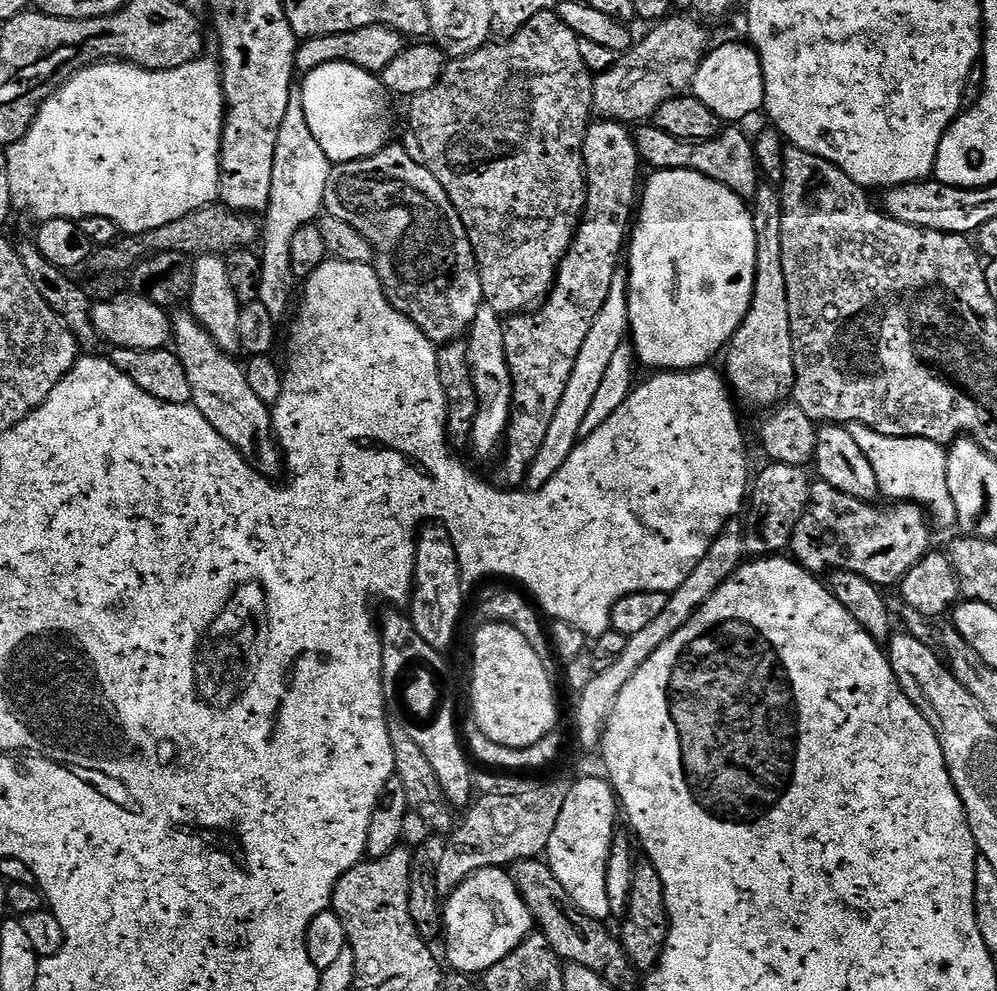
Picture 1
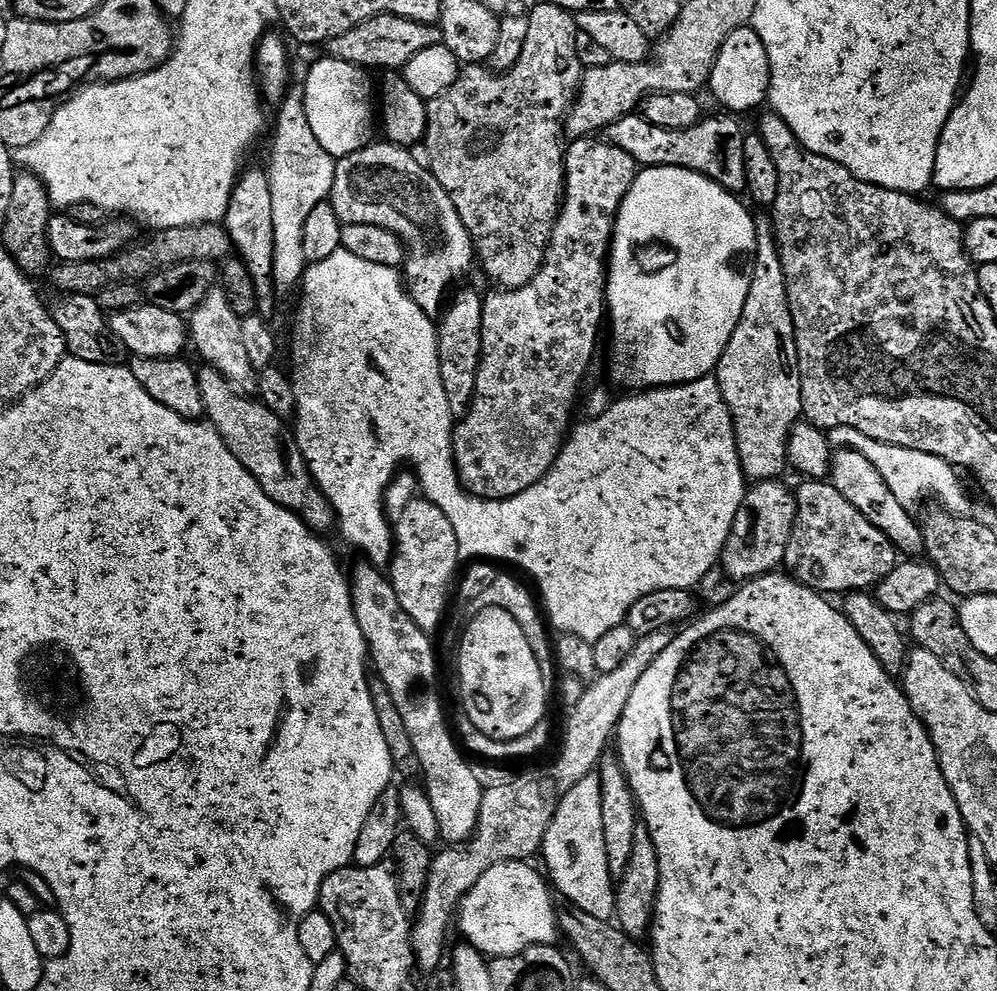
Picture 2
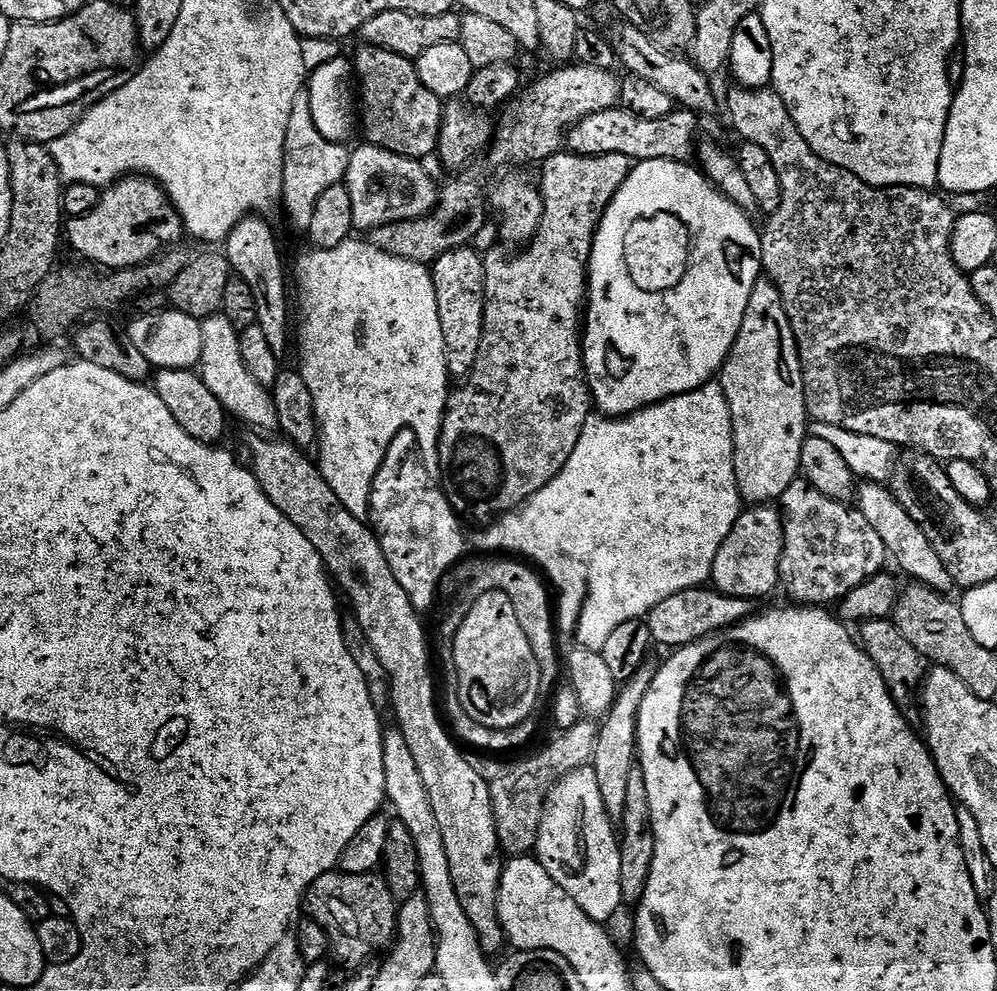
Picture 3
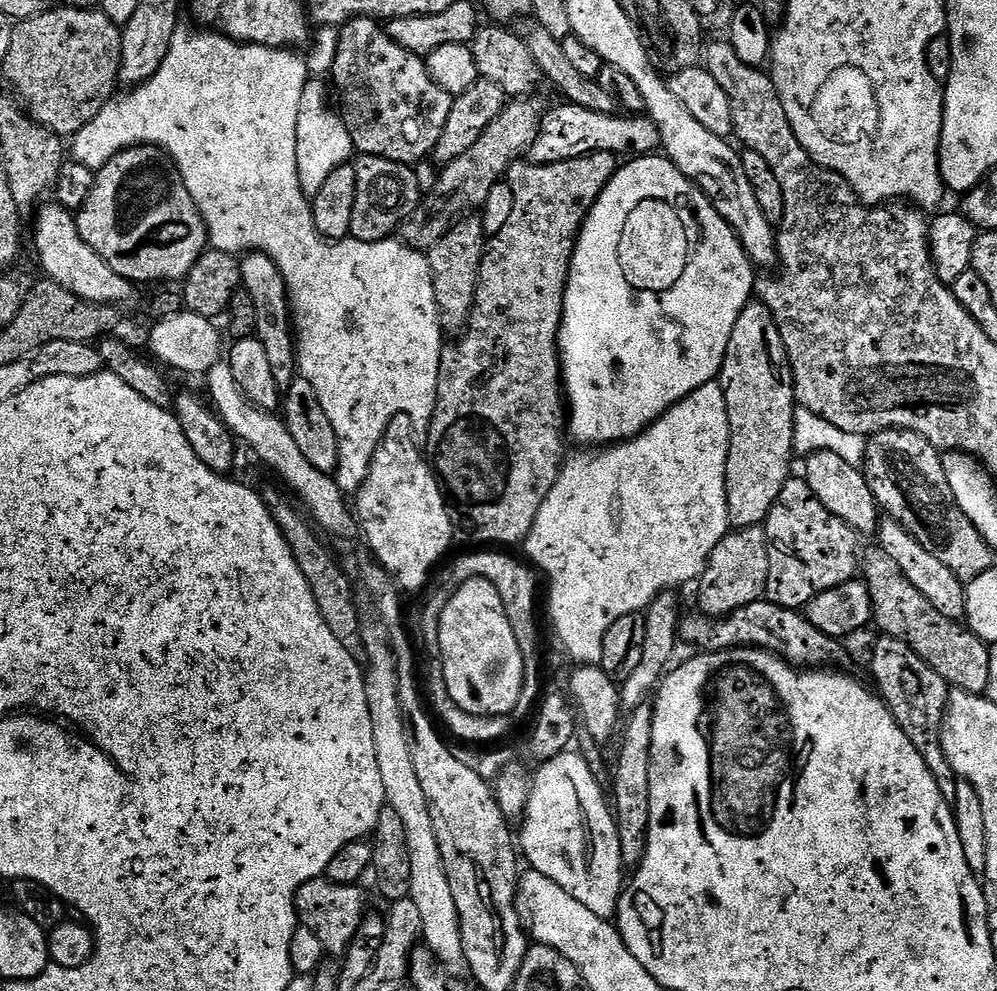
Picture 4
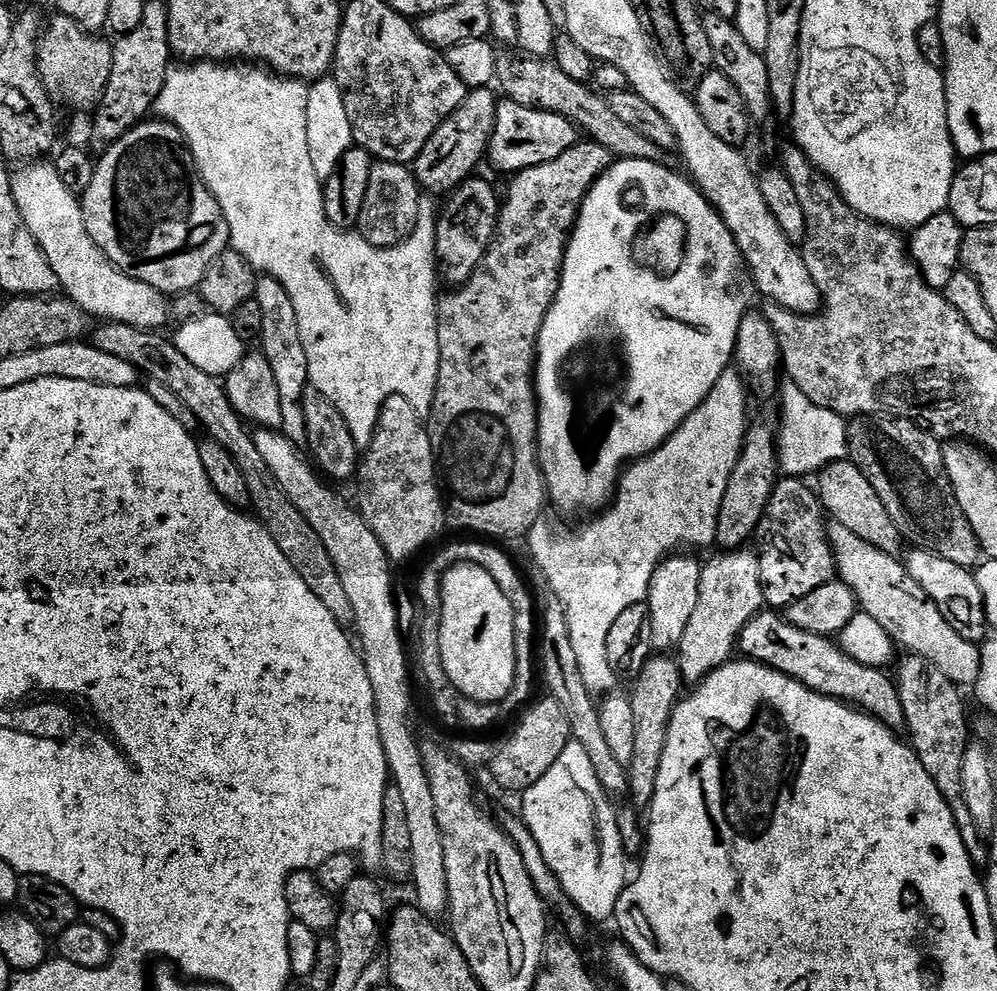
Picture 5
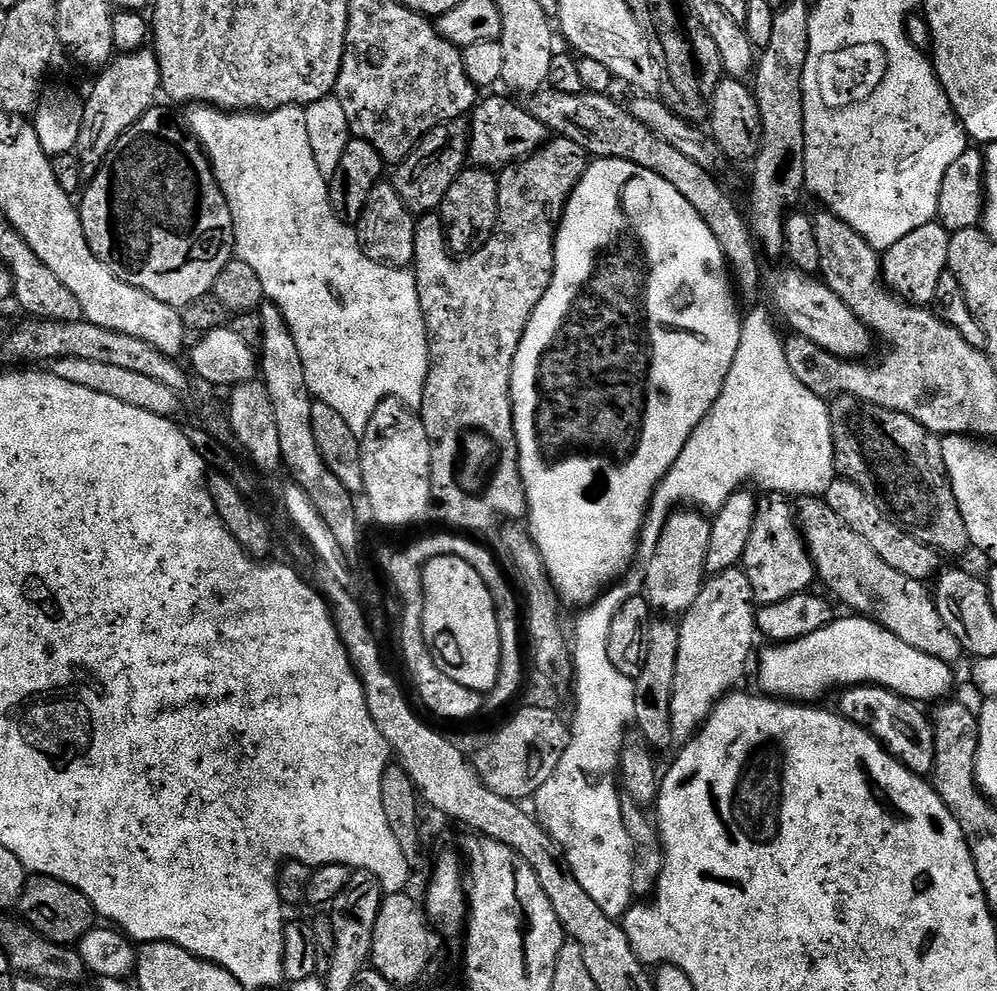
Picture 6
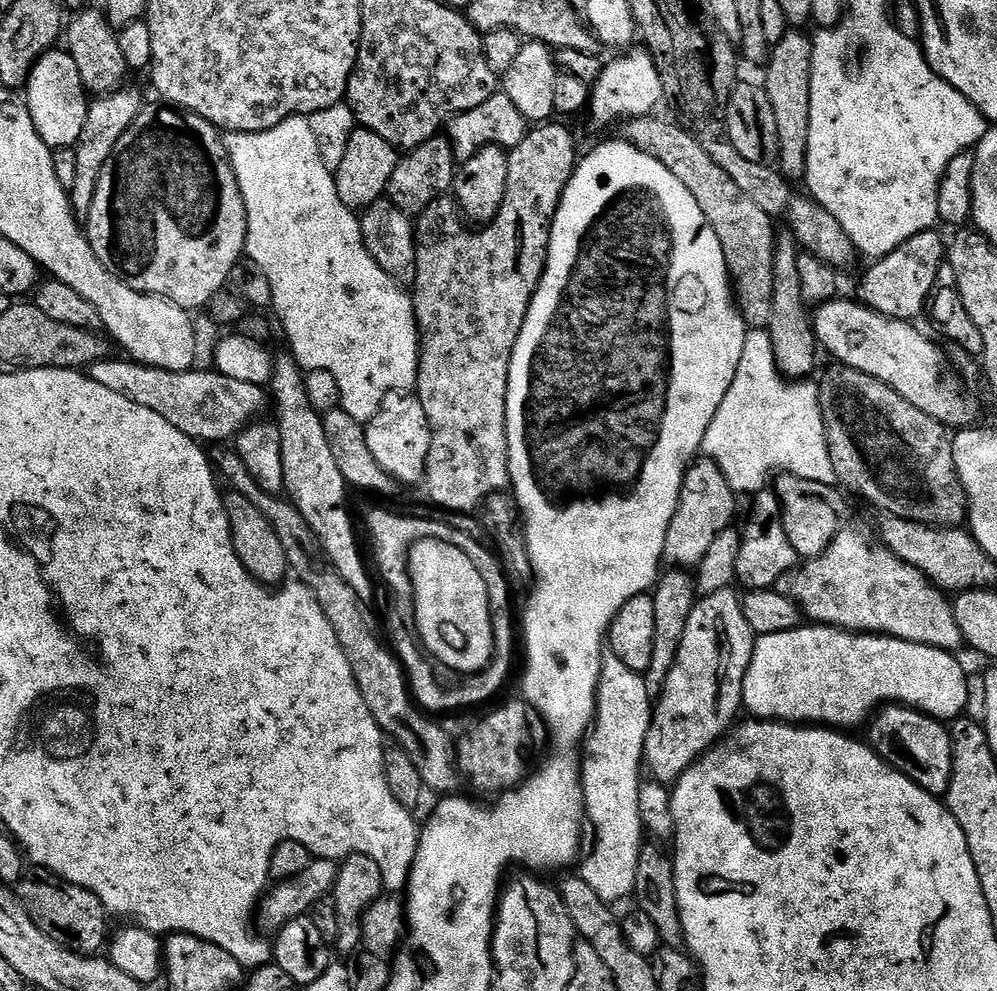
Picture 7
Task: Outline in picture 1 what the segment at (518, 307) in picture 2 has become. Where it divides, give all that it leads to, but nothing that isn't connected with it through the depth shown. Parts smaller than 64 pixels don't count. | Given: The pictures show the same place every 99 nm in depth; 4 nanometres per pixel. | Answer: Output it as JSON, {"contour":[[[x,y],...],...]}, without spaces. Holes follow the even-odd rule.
{"contour":[[[597,119],[595,122],[589,123],[586,130],[586,138],[584,139],[584,177],[588,183],[588,197],[584,203],[584,219],[581,220],[579,228],[576,230],[576,236],[572,239],[572,244],[568,248],[568,252],[562,258],[560,268],[556,272],[556,283],[552,285],[552,291],[548,294],[548,299],[531,312],[521,312],[519,316],[507,317],[504,324],[504,349],[506,350],[506,362],[508,369],[512,375],[512,416],[508,419],[508,430],[502,441],[502,453],[504,452],[504,461],[500,464],[500,480],[499,483],[505,489],[516,490],[525,483],[528,475],[528,467],[530,462],[534,462],[534,458],[538,458],[538,449],[541,448],[542,442],[545,441],[546,434],[549,433],[550,422],[557,413],[558,406],[561,405],[562,394],[566,391],[566,386],[570,380],[570,374],[574,371],[574,362],[578,358],[579,350],[586,339],[586,334],[590,331],[590,326],[594,323],[602,306],[606,305],[607,294],[610,292],[610,284],[614,279],[614,274],[621,267],[622,257],[626,252],[626,241],[630,236],[630,225],[634,220],[634,209],[638,204],[638,189],[642,184],[642,176],[640,180],[640,168],[642,169],[642,161],[638,150],[636,149],[636,139],[633,133],[629,131],[625,125],[619,120]]]}

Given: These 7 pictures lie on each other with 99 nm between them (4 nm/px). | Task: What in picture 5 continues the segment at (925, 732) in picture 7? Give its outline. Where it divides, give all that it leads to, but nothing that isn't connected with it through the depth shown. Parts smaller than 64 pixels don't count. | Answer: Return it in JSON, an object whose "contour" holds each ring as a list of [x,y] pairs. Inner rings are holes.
{"contour":[[[761,611],[760,615],[746,622],[738,637],[738,652],[743,659],[767,664],[812,692],[830,696],[841,704],[855,706],[887,728],[900,730],[905,727],[902,702],[898,698],[895,681],[889,673],[887,676],[887,671],[857,664],[856,660],[840,649],[835,639],[798,630],[779,611]]]}

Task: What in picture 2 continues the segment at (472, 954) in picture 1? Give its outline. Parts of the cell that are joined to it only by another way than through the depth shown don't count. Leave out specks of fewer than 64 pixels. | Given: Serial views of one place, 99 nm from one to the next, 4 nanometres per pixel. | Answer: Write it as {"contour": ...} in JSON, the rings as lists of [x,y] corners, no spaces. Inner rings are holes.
{"contour":[[[523,860],[498,862],[490,866],[490,870],[486,870],[486,874],[482,874],[482,878],[478,878],[478,882],[474,882],[474,886],[464,895],[458,909],[458,928],[460,924],[460,932],[464,935],[461,937],[486,958],[517,956],[528,948],[539,944],[555,945],[561,939],[558,904],[552,901],[553,889],[549,881],[543,875],[540,877],[532,866]]]}

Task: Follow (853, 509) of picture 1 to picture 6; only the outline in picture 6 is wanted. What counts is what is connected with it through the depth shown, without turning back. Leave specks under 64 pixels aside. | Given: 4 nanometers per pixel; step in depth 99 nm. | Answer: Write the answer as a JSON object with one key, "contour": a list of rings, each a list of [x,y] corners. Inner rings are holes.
{"contour":[[[768,490],[757,499],[756,517],[750,530],[750,542],[746,542],[742,571],[750,582],[752,598],[757,605],[780,602],[782,598],[809,591],[812,583],[817,583],[816,568],[800,535],[793,501],[783,492]]]}

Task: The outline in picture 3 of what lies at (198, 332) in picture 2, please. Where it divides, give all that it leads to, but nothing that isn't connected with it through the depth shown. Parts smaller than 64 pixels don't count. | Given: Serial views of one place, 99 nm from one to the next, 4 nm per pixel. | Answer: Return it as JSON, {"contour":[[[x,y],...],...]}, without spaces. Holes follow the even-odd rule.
{"contour":[[[222,314],[208,316],[200,321],[202,332],[202,354],[198,371],[202,382],[206,382],[207,388],[214,393],[214,398],[222,402],[225,412],[233,421],[241,420],[252,428],[261,428],[261,433],[272,434],[280,427],[278,422],[278,410],[274,410],[274,398],[271,391],[264,388],[260,382],[251,377],[246,370],[246,364],[242,362],[240,350],[240,332]]]}

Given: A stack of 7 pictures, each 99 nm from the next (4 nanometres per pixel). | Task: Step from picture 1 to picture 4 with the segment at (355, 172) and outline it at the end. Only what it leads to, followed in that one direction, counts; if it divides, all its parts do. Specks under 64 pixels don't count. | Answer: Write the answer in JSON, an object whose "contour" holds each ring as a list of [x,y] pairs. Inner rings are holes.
{"contour":[[[361,155],[355,161],[356,197],[354,214],[350,214],[350,236],[353,240],[376,243],[387,240],[422,203],[420,180],[406,164],[399,164],[381,156]]]}

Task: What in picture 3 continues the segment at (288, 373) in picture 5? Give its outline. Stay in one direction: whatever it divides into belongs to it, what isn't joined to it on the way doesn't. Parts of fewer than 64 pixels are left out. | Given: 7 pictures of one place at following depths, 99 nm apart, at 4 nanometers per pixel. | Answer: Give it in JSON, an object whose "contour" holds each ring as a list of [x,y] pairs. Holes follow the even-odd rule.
{"contour":[[[249,214],[232,227],[227,240],[223,241],[222,252],[229,260],[235,279],[246,282],[254,293],[258,306],[256,327],[266,334],[266,342],[270,342],[270,350],[274,350],[277,358],[283,357],[288,344],[288,292],[284,289],[284,260],[280,257],[275,230],[264,218]]]}

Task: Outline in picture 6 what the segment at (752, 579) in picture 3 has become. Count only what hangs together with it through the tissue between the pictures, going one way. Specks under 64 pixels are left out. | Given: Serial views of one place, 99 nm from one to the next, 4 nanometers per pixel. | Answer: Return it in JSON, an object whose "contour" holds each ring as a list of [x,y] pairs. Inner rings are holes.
{"contour":[[[734,567],[709,575],[704,581],[694,606],[679,621],[678,666],[674,670],[674,694],[670,702],[673,741],[691,741],[713,705],[729,691],[736,667],[740,664],[740,648],[736,636],[756,632],[756,614],[746,574]]]}

